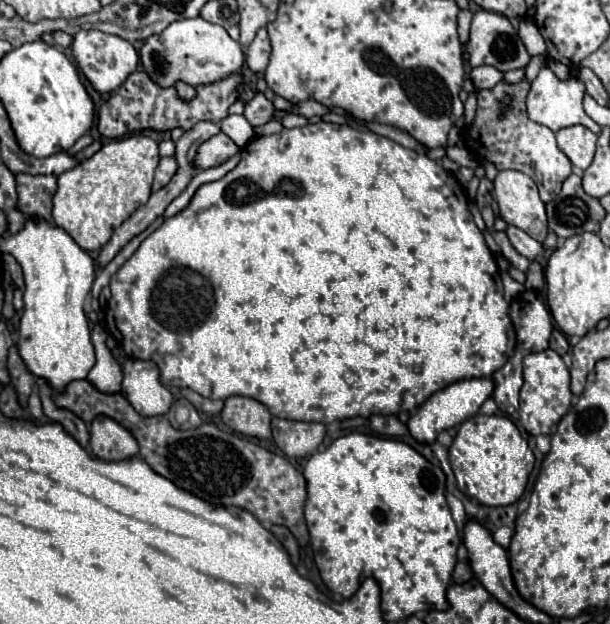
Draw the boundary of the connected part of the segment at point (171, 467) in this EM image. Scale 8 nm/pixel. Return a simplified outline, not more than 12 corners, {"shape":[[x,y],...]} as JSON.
{"shape":[[74,380],[54,402],[114,418],[140,458],[214,506],[284,524],[300,546],[306,482],[214,424],[176,430],[122,392]]}

